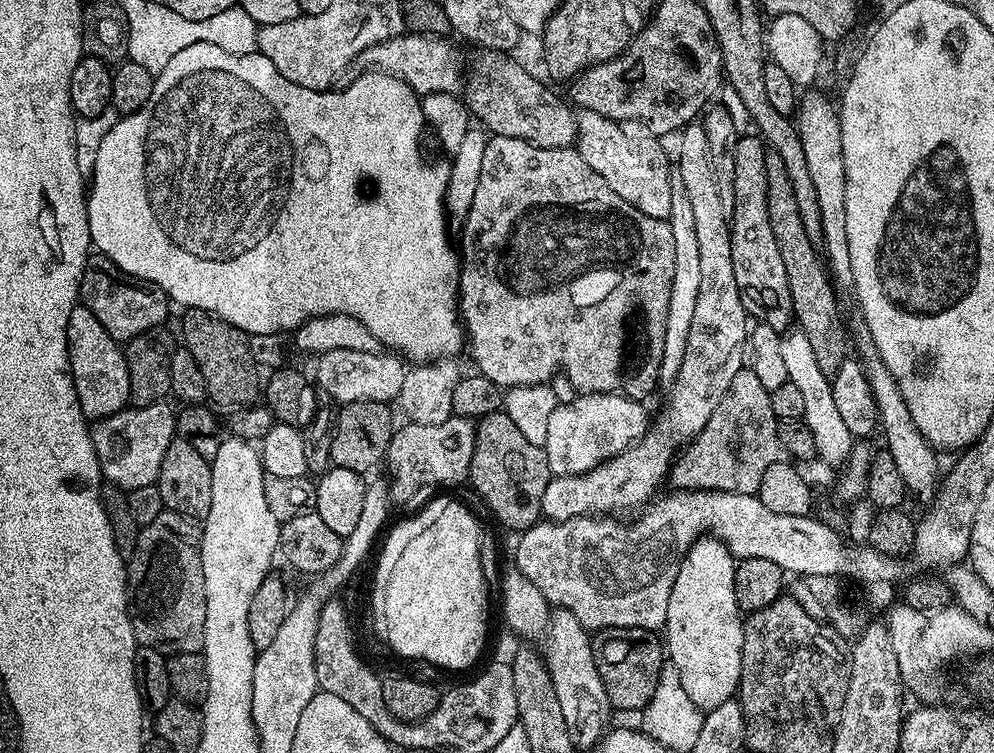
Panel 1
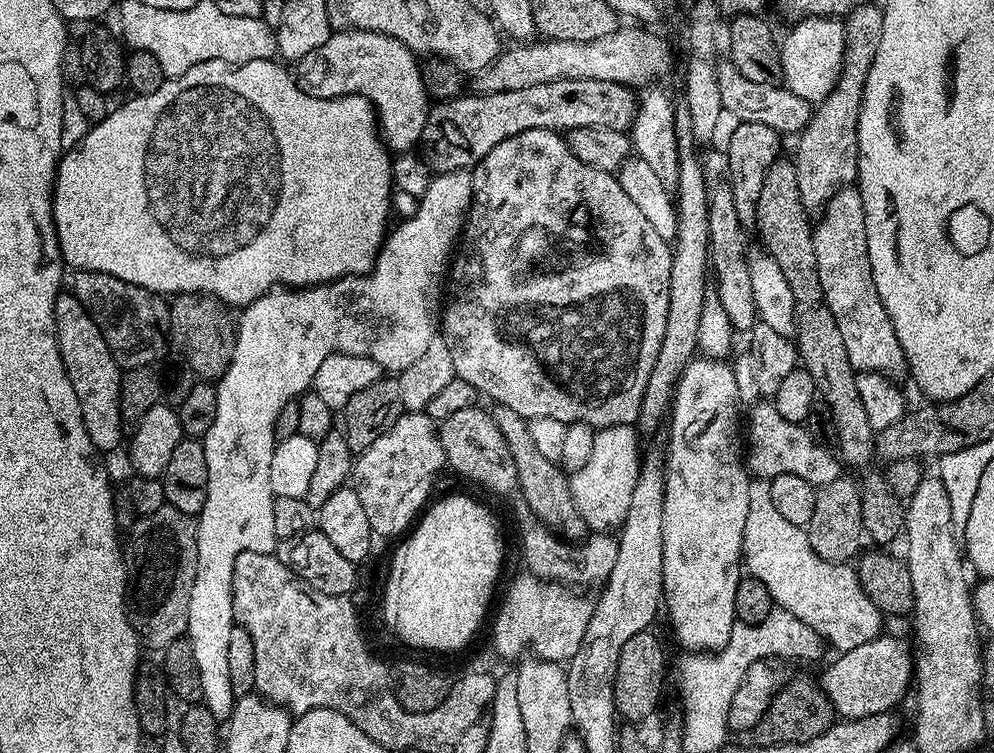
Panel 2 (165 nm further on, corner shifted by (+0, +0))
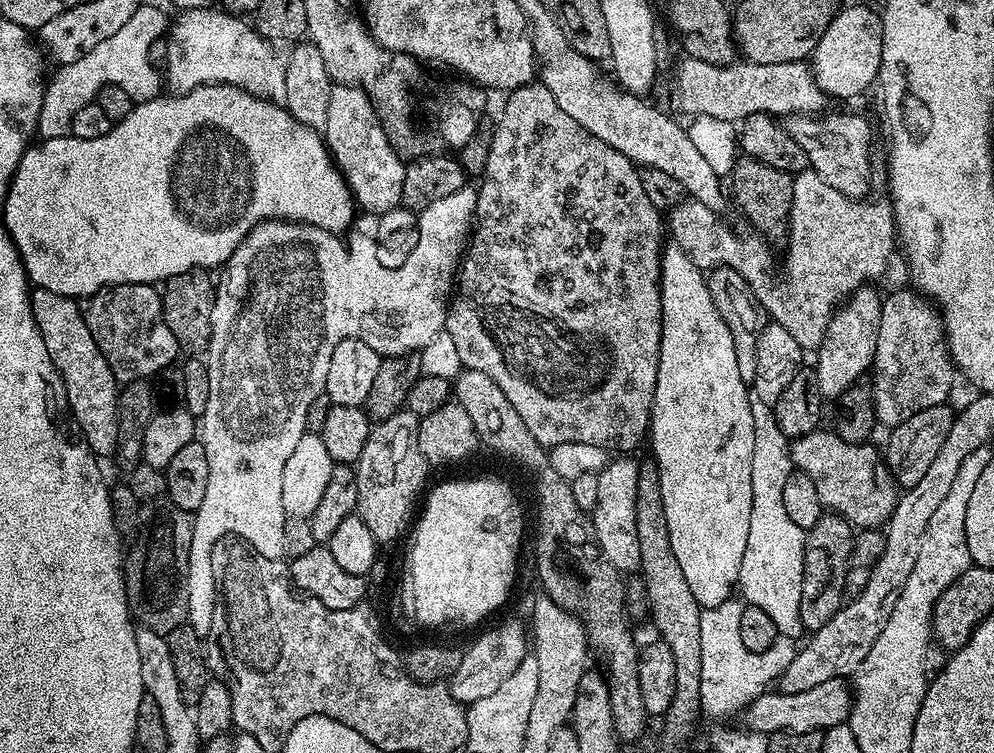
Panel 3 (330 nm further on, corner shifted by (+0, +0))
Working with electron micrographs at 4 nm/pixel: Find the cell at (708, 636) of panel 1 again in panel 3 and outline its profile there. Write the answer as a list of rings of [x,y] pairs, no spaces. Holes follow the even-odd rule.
[[[668,242],[663,245],[660,254],[660,297],[662,298],[662,338],[660,339],[660,357],[658,358],[658,378],[654,386],[652,399],[652,418],[650,421],[651,459],[658,466],[658,478],[662,482],[662,502],[666,506],[666,522],[670,529],[670,547],[678,558],[682,574],[694,598],[701,609],[713,608],[726,602],[737,591],[742,570],[742,554],[746,554],[746,538],[750,534],[750,506],[752,505],[752,487],[750,486],[750,465],[754,458],[754,414],[750,414],[749,385],[742,382],[738,374],[738,362],[734,355],[734,338],[722,322],[722,314],[714,307],[714,298],[710,298],[708,281],[702,269],[692,261],[678,245]]]

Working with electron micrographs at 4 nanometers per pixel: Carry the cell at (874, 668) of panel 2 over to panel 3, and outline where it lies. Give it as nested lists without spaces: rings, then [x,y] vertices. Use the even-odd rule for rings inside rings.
[[[843,679],[822,682],[810,690],[801,690],[798,694],[786,694],[779,690],[764,692],[748,707],[743,709],[742,717],[749,729],[761,734],[782,732],[827,732],[829,728],[845,723],[852,708],[852,693]]]

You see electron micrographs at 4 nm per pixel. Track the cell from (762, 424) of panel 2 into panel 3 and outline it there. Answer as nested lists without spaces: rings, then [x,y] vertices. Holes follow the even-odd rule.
[[[817,430],[805,436],[797,436],[791,441],[790,451],[795,471],[804,472],[810,478],[810,482],[814,482],[821,505],[829,513],[847,520],[853,529],[863,530],[887,525],[893,510],[896,509],[898,485],[887,463],[882,459],[881,449],[879,452],[872,442],[867,444],[842,442],[842,438],[838,438],[835,431],[824,431]]]

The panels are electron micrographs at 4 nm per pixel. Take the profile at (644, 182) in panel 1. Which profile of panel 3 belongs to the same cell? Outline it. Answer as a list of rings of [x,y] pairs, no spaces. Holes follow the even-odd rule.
[[[800,170],[793,175],[794,198],[792,199],[792,214],[788,217],[788,257],[784,260],[784,273],[776,276],[772,269],[772,256],[768,253],[769,245],[755,231],[735,232],[730,225],[712,208],[702,206],[702,202],[691,198],[681,199],[680,203],[672,205],[666,216],[666,228],[672,231],[671,243],[678,245],[692,261],[702,270],[711,270],[727,266],[738,270],[742,278],[752,287],[765,313],[770,314],[771,323],[780,324],[792,335],[794,342],[802,349],[819,349],[824,341],[828,323],[833,312],[840,307],[842,301],[857,286],[876,282],[888,268],[888,259],[894,248],[894,221],[880,204],[867,204],[864,198],[853,198],[842,195],[834,186],[824,182],[819,174],[811,170]]]

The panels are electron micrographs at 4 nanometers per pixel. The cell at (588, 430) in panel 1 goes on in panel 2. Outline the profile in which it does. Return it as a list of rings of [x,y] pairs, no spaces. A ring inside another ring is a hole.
[[[631,424],[610,426],[597,431],[594,447],[590,453],[590,459],[586,461],[586,466],[582,466],[582,470],[571,473],[568,481],[570,494],[574,498],[574,506],[584,520],[585,529],[596,534],[612,534],[624,524],[626,512],[630,510],[630,498],[634,498],[634,482],[638,482],[642,463],[640,443],[642,443],[641,437],[638,435],[637,429]]]

